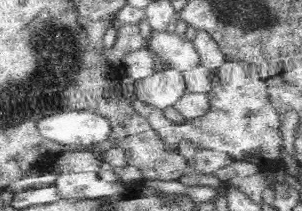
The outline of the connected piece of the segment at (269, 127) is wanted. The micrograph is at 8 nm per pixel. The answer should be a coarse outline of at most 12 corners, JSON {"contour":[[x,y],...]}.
{"contour":[[258,65],[210,71],[210,110],[177,124],[135,99],[173,151],[182,140],[275,168],[283,138]]}

